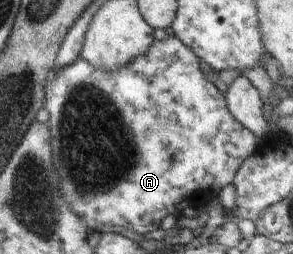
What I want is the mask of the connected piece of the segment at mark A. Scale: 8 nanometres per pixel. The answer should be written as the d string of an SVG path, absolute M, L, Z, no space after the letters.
M169 35L162 40L154 39L149 50L143 56L137 56L131 64L125 64L125 68L105 70L105 68L97 68L79 57L73 64L63 66L61 72L53 71L46 82L44 108L49 113L47 124L51 136L51 140L49 140L51 162L55 168L53 172L57 174L57 180L59 180L61 200L65 200L65 204L92 229L102 224L108 224L145 235L159 230L162 220L169 215L181 218L185 208L202 211L212 201L218 199L221 190L227 184L233 183L233 178L237 175L241 164L249 156L253 156L260 146L257 144L259 140L245 126L241 126L237 120L233 119L227 109L223 94L220 94L219 90L211 82L208 82L201 72L200 60L197 56L176 37Z

